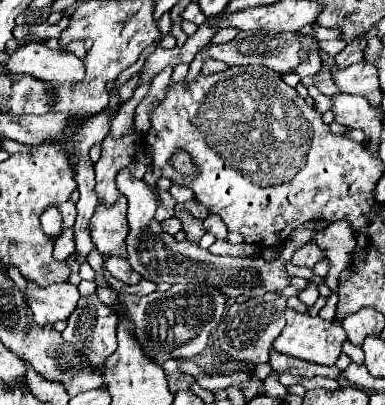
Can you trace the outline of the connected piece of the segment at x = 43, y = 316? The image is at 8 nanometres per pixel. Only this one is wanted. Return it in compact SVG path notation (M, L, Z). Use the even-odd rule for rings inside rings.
M26 279L26 301L38 325L68 319L68 315L76 309L78 299L80 293L72 283L54 283L40 287Z

